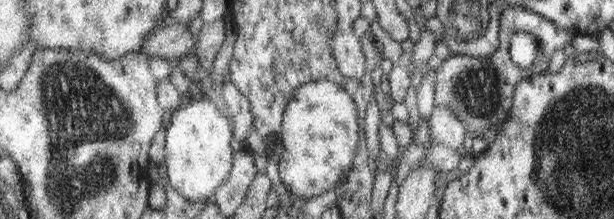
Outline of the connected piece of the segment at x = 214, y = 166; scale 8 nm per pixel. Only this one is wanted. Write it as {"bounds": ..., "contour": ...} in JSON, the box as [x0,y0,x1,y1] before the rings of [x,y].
{"bounds":[164,95,235,202],"contour":[[[205,95],[202,99],[188,100],[184,106],[172,112],[168,118],[166,131],[167,147],[164,164],[168,166],[169,183],[190,202],[213,200],[219,187],[228,181],[233,167],[235,152],[232,149],[232,139],[235,139],[235,130],[232,120],[224,116],[222,109],[214,101],[210,101],[210,96]]]}

